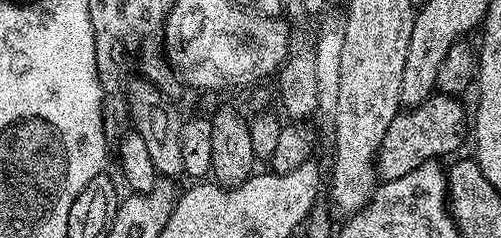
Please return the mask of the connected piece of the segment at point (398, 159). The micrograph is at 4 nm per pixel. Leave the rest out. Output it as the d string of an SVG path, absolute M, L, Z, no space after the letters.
M433 93L424 103L397 114L390 123L386 135L382 137L382 145L376 150L375 174L380 174L379 178L383 182L397 180L398 177L404 177L406 173L413 172L418 165L440 159L442 158L440 156L458 150L464 143L464 107L460 102L461 100L455 95Z

